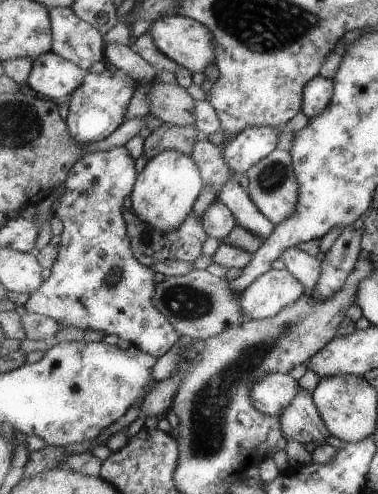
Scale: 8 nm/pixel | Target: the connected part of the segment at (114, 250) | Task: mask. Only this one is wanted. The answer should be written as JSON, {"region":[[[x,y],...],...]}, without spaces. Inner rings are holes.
{"region":[[[126,146],[88,153],[72,167],[64,185],[65,193],[60,197],[57,211],[54,213],[62,222],[63,230],[60,237],[53,237],[53,241],[37,255],[41,265],[51,270],[51,274],[39,289],[23,299],[23,304],[27,313],[52,317],[62,327],[73,326],[113,334],[137,346],[141,351],[161,357],[181,336],[171,320],[154,304],[154,293],[157,290],[155,272],[138,260],[131,245],[125,217],[126,209],[123,205],[125,199],[131,197],[137,182],[137,165]],[[113,269],[118,269],[119,275],[110,280],[109,273]]]}

